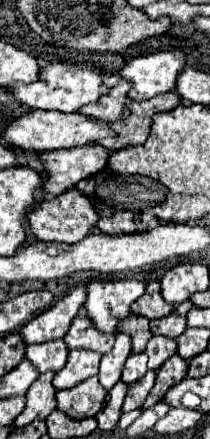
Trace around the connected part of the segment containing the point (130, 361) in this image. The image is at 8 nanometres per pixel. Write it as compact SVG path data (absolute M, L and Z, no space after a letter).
M132 353L132 355L126 359L124 371L122 371L122 381L130 385L130 383L142 379L144 373L148 371L146 363L148 363L148 355L146 355L146 353Z

